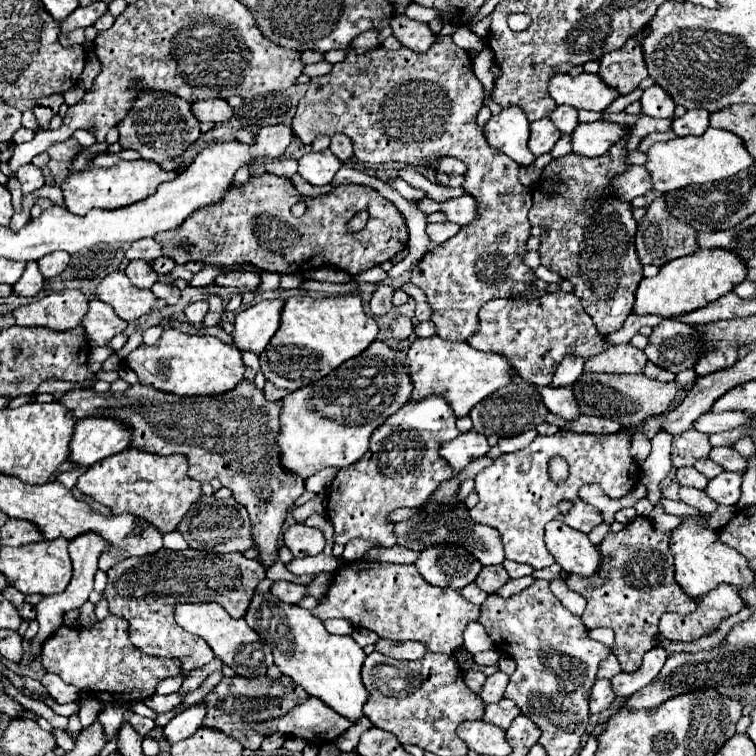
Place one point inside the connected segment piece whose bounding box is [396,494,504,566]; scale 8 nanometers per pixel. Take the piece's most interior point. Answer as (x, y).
(444, 519)

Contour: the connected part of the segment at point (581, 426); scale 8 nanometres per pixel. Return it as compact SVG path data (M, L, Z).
M578 416L576 420L570 420L566 424L566 430L574 432L594 432L594 434L612 434L618 432L622 426L618 422L612 422L608 418L596 418L596 416Z

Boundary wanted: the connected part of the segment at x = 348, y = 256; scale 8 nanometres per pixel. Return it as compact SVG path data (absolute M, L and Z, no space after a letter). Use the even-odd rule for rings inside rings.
M264 172L262 176L250 178L246 186L228 190L216 206L192 214L184 226L156 234L154 240L162 246L164 256L172 258L176 264L254 264L260 270L278 274L302 274L332 266L356 278L364 270L380 266L402 252L408 244L408 236L402 212L370 186L336 186L328 194L308 198L302 196L288 178ZM300 200L304 200L306 212L294 218L290 208ZM362 210L370 214L368 224L364 230L350 234L346 222ZM182 244L188 244L186 250Z

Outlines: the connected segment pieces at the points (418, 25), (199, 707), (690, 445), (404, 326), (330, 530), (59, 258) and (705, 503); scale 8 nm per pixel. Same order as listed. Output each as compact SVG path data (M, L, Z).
M396 14L390 22L396 38L402 42L402 46L416 50L416 52L424 52L430 48L430 44L436 40L436 36L432 34L432 30L428 28L428 24L424 22L416 22L410 20L404 14Z
M204 702L186 708L184 712L176 714L176 716L164 726L164 736L166 736L170 742L178 742L178 740L184 740L184 738L192 736L192 734L202 726L204 714L206 714Z
M686 430L684 434L674 436L672 442L672 464L676 468L694 466L696 460L708 458L712 446L708 442L708 434L700 434L698 430Z
M406 316L396 318L396 320L392 322L392 332L394 332L394 338L396 338L396 340L408 338L408 336L412 334L412 322L410 322L410 318L406 318Z
M312 514L303 524L308 524L310 527L322 530L324 532L324 538L330 544L334 544L334 526L332 526L332 522L330 522L330 518L326 514Z
M56 252L56 254L46 254L44 258L38 260L40 264L40 272L44 278L54 278L58 274L64 272L66 264L70 260L70 254L64 254L64 252Z
M680 488L680 500L694 506L696 510L700 510L704 516L710 516L712 512L716 512L716 508L720 504L712 502L712 498L708 498L708 494L704 494L702 490L696 490L696 488Z

